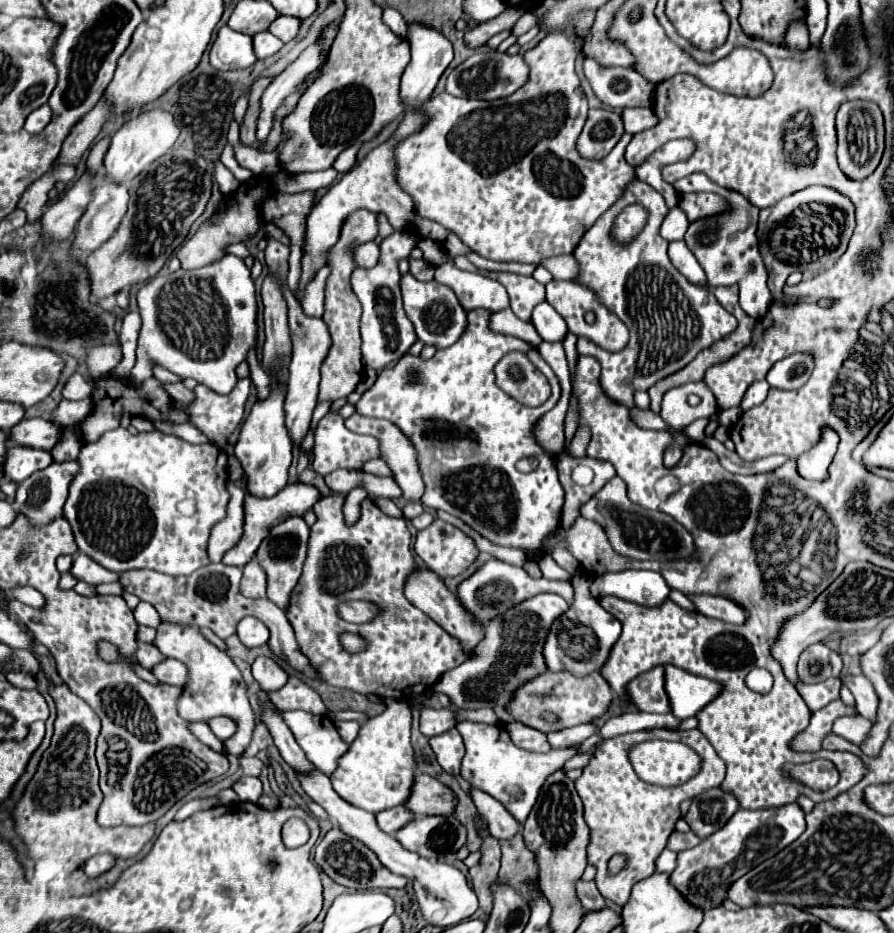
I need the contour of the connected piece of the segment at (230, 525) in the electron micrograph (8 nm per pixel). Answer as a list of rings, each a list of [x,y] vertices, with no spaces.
[[[227,481],[227,491],[231,495],[229,503],[227,503],[227,515],[225,519],[221,519],[217,523],[217,527],[211,529],[211,537],[209,537],[209,559],[211,563],[219,563],[223,553],[229,551],[243,533],[243,491],[237,489],[237,485],[233,485],[233,481]]]

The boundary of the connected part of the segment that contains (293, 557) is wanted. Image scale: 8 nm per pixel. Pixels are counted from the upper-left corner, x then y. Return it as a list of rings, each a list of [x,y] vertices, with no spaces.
[[[291,517],[285,523],[273,527],[273,531],[263,539],[263,543],[257,549],[255,557],[263,567],[263,571],[267,573],[267,595],[283,611],[287,611],[291,593],[301,577],[301,567],[307,555],[307,541],[309,541],[309,525],[301,517]]]

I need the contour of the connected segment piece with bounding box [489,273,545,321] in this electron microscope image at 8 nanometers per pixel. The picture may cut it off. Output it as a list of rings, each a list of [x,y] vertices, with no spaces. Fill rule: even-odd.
[[[493,273],[491,279],[499,281],[511,299],[511,309],[521,321],[531,321],[531,313],[537,303],[545,301],[545,287],[533,277],[523,277],[515,273]]]

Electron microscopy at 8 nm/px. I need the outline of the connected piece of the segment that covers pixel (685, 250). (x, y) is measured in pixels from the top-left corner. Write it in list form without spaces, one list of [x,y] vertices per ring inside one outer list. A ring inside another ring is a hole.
[[[671,241],[669,243],[669,259],[691,283],[707,285],[705,273],[703,273],[699,261],[695,259],[695,255],[691,253],[691,249],[687,247],[685,241]]]

